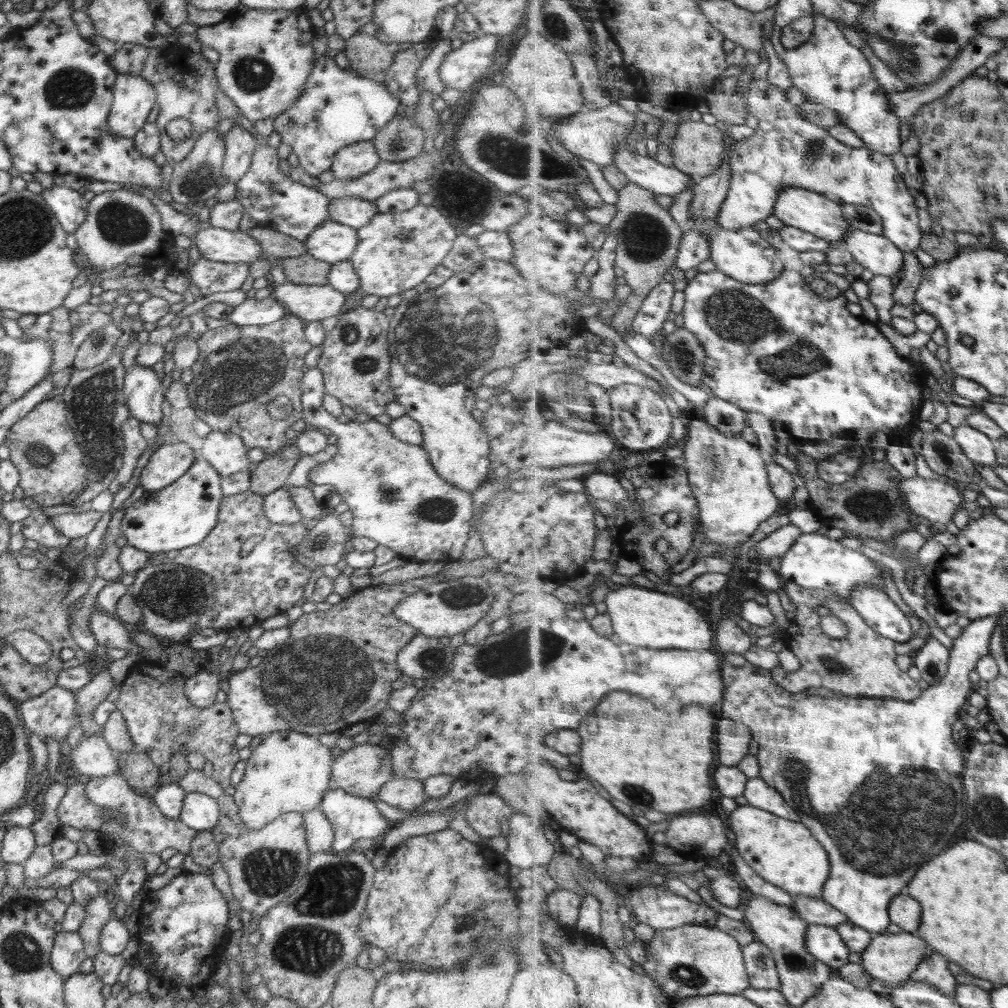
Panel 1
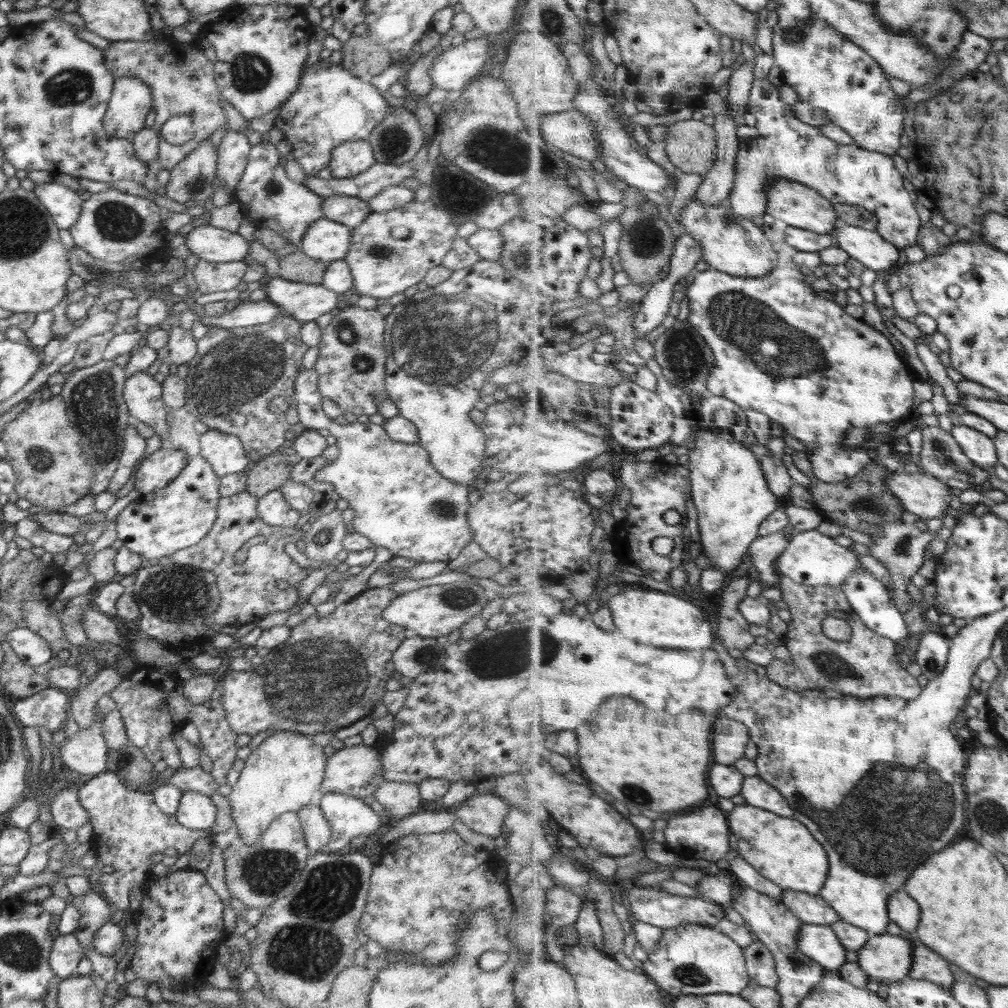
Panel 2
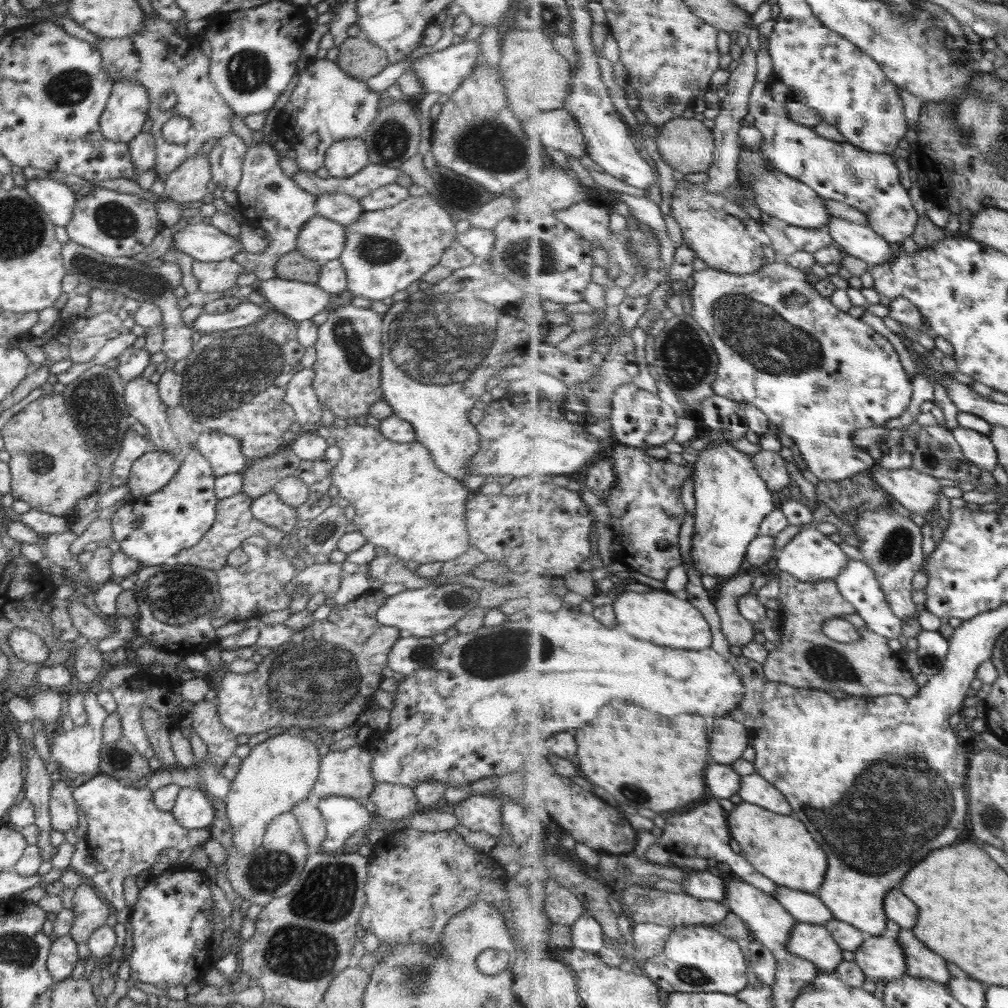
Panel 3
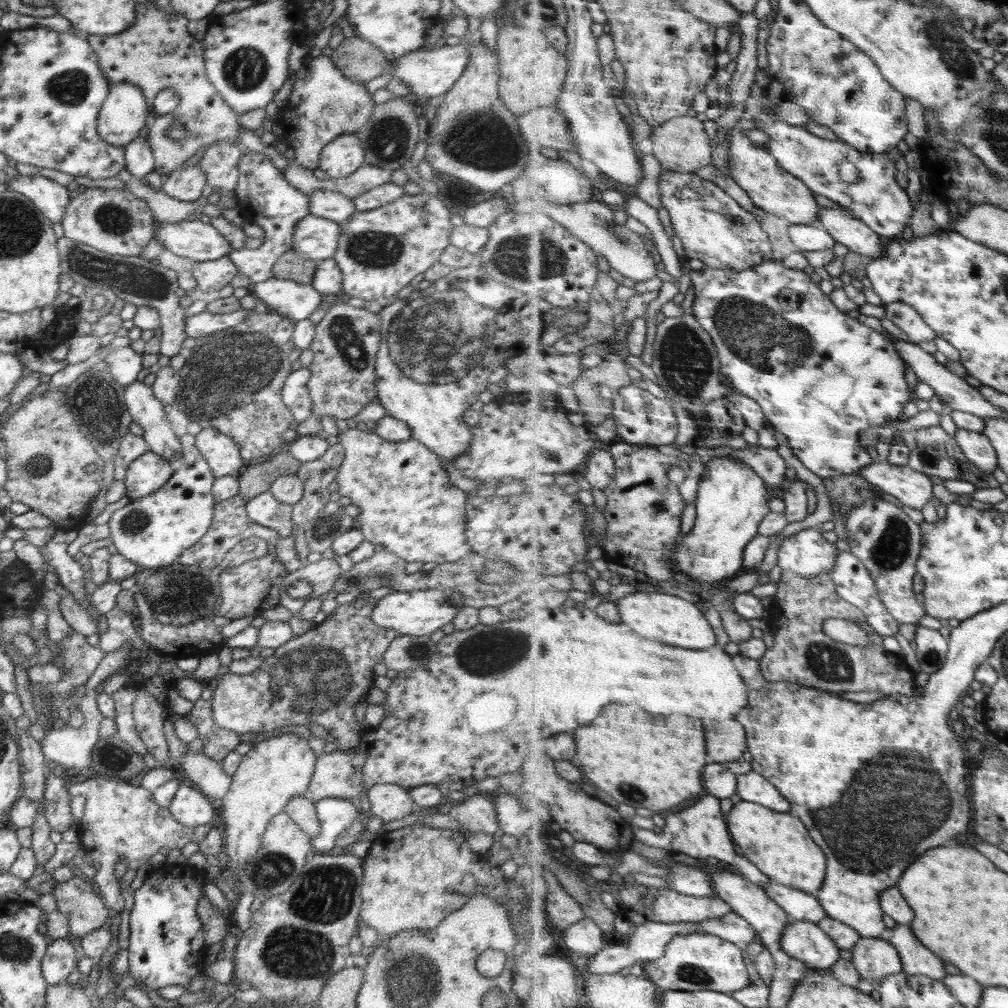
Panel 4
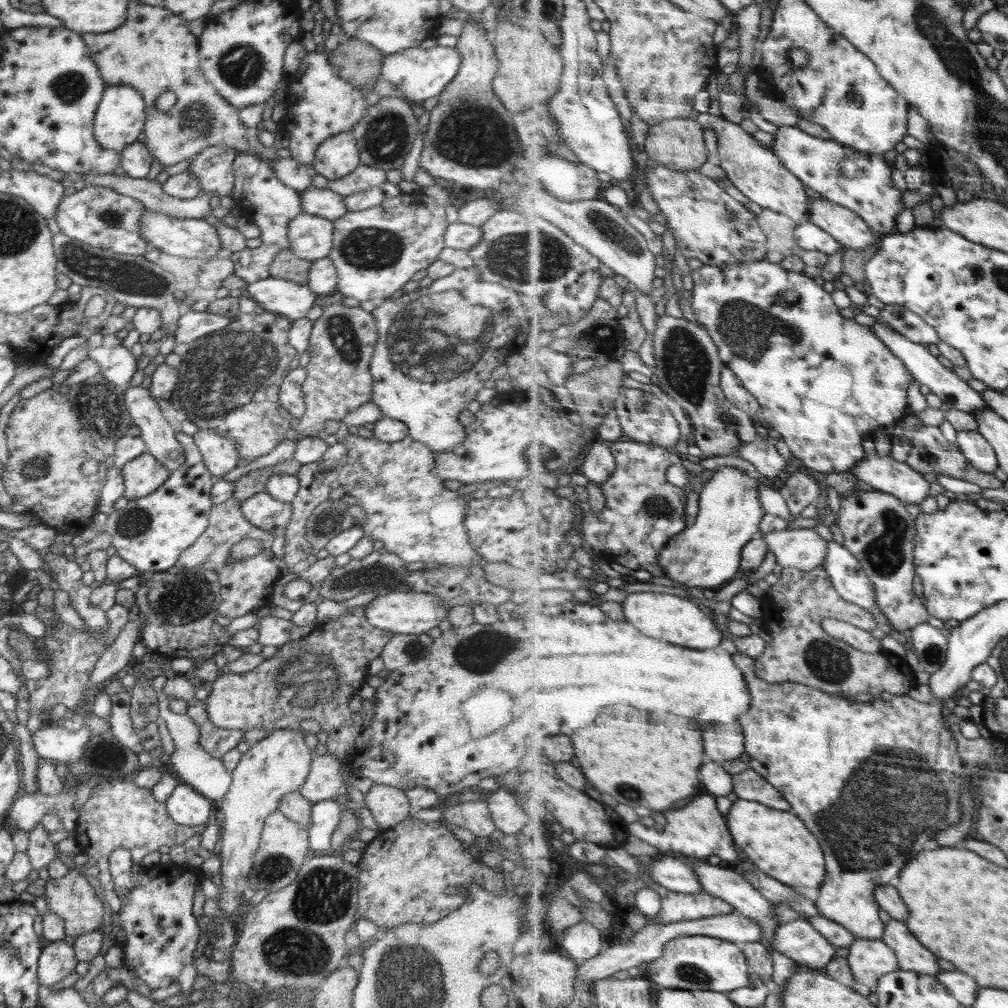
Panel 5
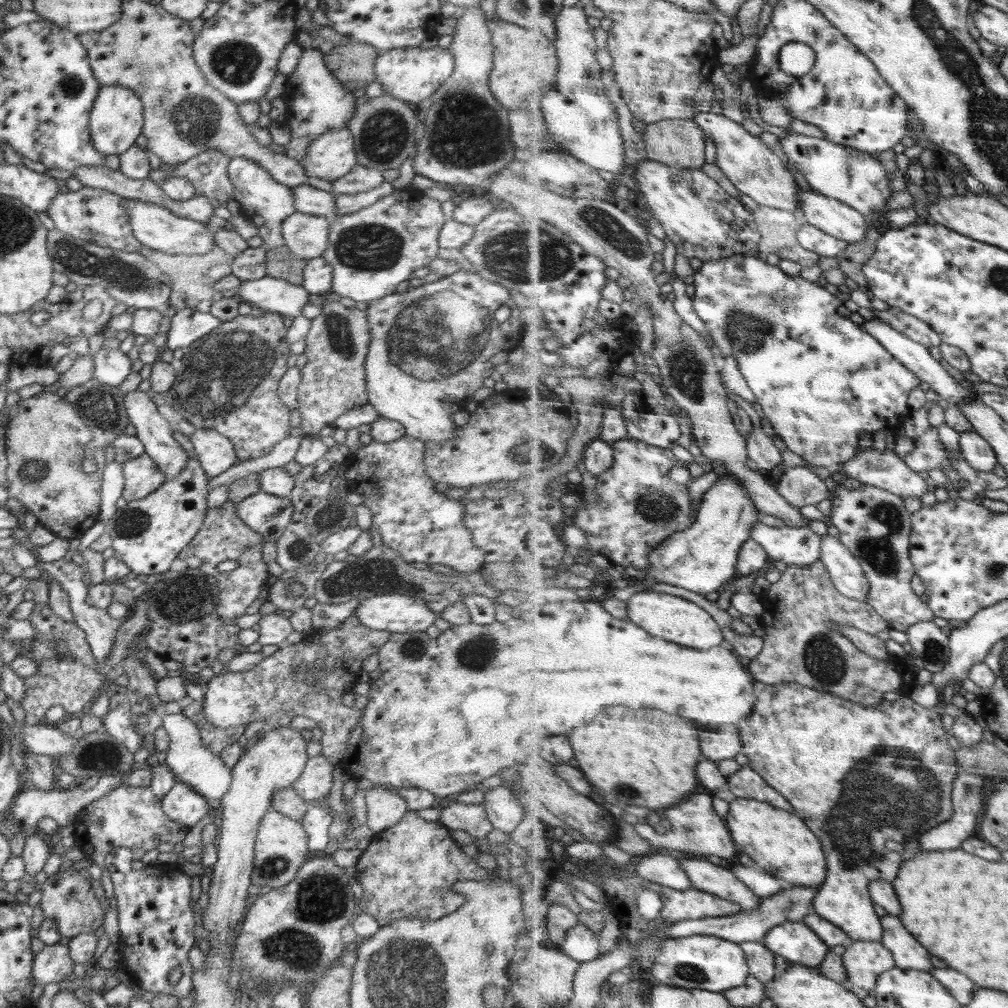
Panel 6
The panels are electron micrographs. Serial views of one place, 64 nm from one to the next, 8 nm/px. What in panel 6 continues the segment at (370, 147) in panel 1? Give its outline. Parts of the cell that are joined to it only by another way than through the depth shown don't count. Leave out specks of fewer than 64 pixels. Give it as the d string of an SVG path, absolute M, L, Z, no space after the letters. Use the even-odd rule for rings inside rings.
M348 127L324 132L308 146L306 158L298 162L301 162L308 178L316 177L334 183L348 174L358 165L354 138Z

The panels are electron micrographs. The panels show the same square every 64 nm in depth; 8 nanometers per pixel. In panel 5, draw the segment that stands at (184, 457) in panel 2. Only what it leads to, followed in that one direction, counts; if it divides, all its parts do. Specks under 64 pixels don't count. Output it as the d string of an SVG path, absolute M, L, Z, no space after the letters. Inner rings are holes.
M146 452L133 458L128 464L121 468L125 484L125 496L129 501L144 498L162 486L171 475L156 458Z

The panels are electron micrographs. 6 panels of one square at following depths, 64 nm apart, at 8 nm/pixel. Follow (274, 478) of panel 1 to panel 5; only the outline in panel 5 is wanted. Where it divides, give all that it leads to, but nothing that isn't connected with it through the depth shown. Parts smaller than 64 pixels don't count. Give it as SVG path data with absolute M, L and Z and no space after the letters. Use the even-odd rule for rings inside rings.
M289 458L274 466L267 466L266 468L253 470L252 472L241 476L235 482L235 489L232 493L232 497L236 500L243 501L244 499L250 498L253 494L264 492L268 478L272 475L282 473L295 476L300 470L300 467L301 464L296 459Z

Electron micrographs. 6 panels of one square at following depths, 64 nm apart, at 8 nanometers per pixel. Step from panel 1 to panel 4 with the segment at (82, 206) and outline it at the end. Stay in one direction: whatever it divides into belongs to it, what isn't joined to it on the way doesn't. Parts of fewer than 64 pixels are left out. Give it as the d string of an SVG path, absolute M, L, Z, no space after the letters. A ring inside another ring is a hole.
M18 174L16 178L8 179L8 189L28 198L36 209L52 224L64 220L64 210L68 206L70 187L61 186L58 182L44 178L44 176L24 176Z

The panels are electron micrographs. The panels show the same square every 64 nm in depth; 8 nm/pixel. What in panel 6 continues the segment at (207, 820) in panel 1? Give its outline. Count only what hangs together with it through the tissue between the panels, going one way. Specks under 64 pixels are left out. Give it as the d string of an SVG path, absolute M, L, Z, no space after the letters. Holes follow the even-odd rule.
M177 782L161 798L162 810L176 822L191 827L208 814L208 802L204 796L186 783Z

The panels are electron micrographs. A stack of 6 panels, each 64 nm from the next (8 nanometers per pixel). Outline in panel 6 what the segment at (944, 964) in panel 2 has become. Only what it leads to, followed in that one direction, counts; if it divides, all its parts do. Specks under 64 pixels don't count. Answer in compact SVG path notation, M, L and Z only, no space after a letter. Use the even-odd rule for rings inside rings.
M887 914L882 917L885 928L883 943L895 954L897 966L903 969L930 971L934 969L932 954L926 946L922 946L916 936L902 924L898 915Z

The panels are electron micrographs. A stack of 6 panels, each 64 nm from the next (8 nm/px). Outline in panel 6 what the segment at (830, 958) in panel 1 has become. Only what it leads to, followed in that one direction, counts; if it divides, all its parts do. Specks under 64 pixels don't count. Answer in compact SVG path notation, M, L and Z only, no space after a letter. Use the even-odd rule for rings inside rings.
M804 920L776 925L763 941L778 955L817 969L832 951L832 947Z

